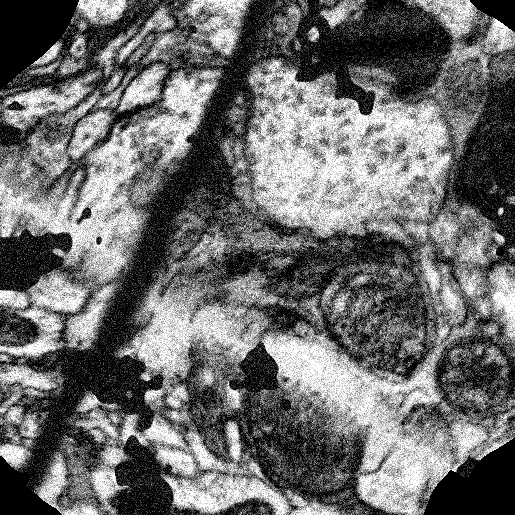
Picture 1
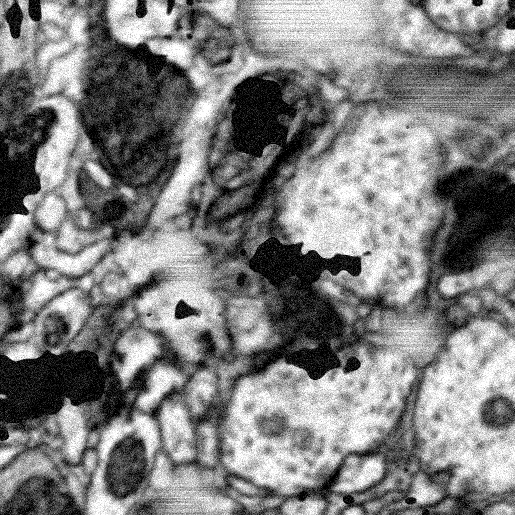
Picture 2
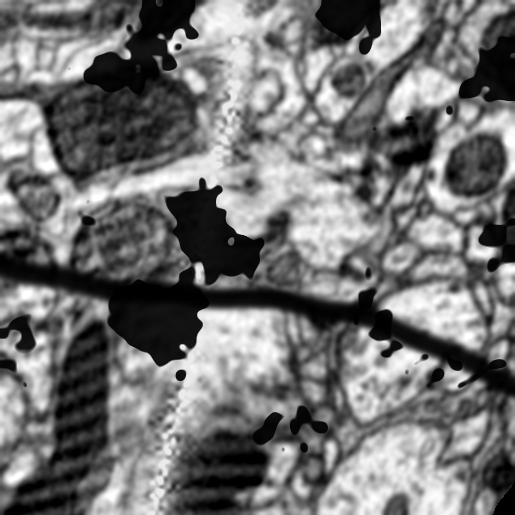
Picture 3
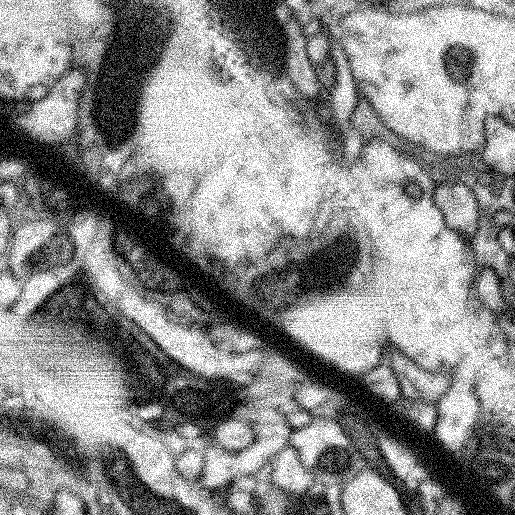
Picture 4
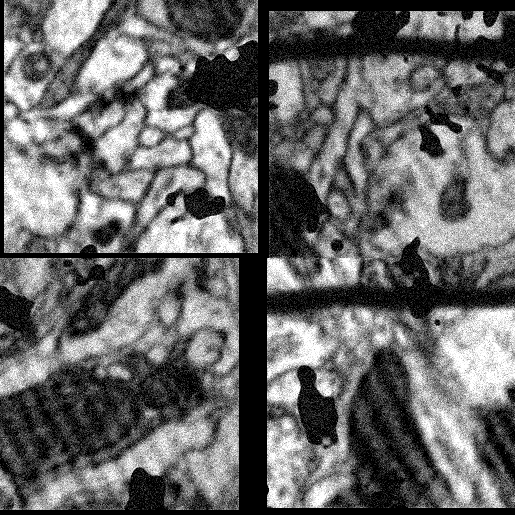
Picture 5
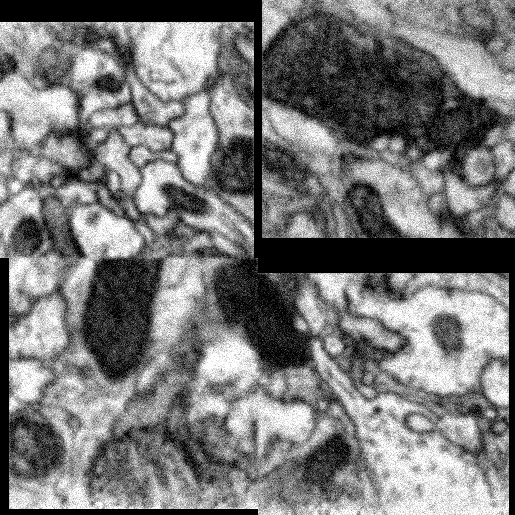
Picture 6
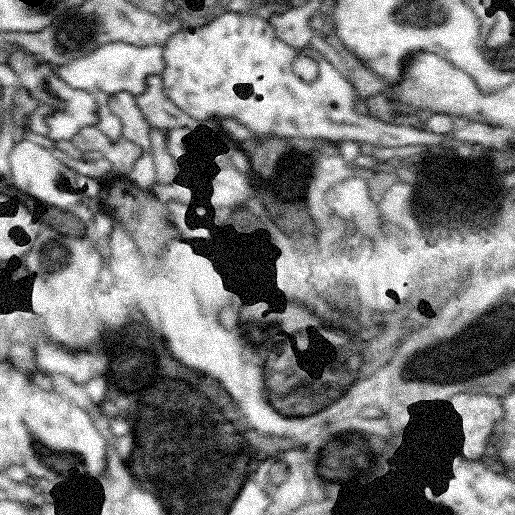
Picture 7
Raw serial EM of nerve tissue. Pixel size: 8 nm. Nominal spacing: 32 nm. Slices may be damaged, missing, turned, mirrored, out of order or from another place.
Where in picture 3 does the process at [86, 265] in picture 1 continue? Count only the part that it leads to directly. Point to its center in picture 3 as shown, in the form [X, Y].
[396, 260]

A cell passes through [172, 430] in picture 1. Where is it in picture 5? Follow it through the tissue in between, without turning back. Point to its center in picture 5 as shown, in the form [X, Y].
[204, 350]

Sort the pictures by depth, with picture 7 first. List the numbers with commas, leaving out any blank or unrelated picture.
7, 6, 5, 4, 3, 2, 1

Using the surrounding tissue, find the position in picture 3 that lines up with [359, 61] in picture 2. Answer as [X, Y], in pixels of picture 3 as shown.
[75, 300]

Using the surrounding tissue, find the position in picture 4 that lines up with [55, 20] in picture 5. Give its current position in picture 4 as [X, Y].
[352, 506]

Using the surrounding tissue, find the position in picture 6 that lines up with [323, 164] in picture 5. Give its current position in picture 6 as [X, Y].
[328, 370]

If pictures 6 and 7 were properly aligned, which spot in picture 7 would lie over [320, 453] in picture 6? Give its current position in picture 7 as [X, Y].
[300, 185]

